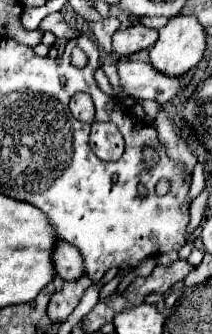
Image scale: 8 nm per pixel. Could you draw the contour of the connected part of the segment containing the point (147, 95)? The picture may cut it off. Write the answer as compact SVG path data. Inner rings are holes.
M141 61L117 63L121 87L127 95L139 99L153 99L157 103L171 101L181 89L181 77L159 73L153 65Z

